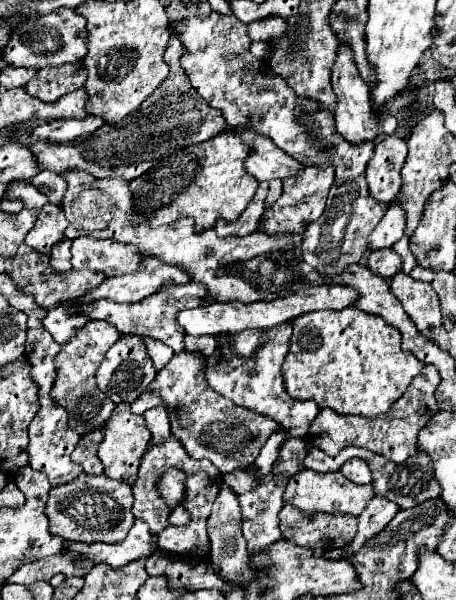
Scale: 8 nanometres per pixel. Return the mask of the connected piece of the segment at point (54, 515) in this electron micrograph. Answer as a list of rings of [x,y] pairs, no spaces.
[[[81,473],[71,483],[53,487],[49,491],[49,499],[45,505],[45,515],[49,517],[49,527],[53,535],[69,541],[103,541],[103,543],[119,543],[125,539],[131,529],[135,517],[131,513],[133,491],[127,483],[119,483],[107,479],[105,475],[93,477]]]

